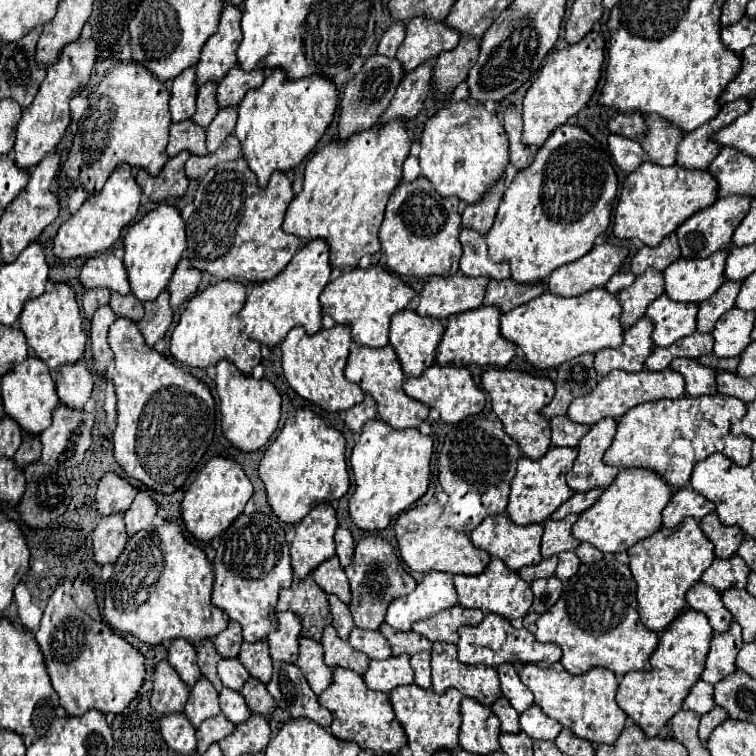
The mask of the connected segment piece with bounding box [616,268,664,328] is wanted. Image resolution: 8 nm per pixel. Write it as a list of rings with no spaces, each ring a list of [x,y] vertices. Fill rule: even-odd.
[[[648,268],[644,274],[636,276],[636,280],[632,282],[630,288],[624,288],[616,294],[622,304],[622,316],[620,316],[622,326],[628,328],[634,322],[638,322],[644,316],[648,304],[654,302],[662,294],[664,294],[662,272]]]

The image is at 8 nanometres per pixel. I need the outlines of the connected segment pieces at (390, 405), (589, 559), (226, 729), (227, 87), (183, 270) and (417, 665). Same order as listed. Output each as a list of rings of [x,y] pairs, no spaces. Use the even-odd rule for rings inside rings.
[[[356,346],[350,356],[348,356],[348,364],[346,364],[346,378],[354,384],[358,384],[364,392],[368,392],[374,400],[376,400],[376,408],[380,414],[380,420],[384,420],[386,424],[390,424],[396,430],[406,430],[406,428],[418,428],[420,422],[424,422],[428,418],[428,406],[424,406],[422,402],[416,402],[412,398],[408,398],[402,390],[402,382],[404,382],[404,372],[402,366],[396,358],[396,352],[390,346],[384,348],[364,348],[364,346]]]
[[[582,542],[576,550],[576,556],[580,558],[580,562],[582,564],[592,564],[592,562],[598,562],[598,560],[602,560],[602,552],[598,550],[598,548],[594,548],[594,546],[590,546],[590,544],[586,544],[586,542]]]
[[[222,714],[202,722],[200,728],[196,730],[196,738],[198,738],[198,750],[196,752],[204,754],[210,748],[210,744],[220,742],[222,738],[230,736],[230,732],[234,732],[234,724],[228,722]]]
[[[234,66],[226,78],[218,84],[216,102],[220,108],[234,108],[242,102],[248,90],[260,88],[264,82],[264,70],[262,72],[242,72],[238,66]]]
[[[186,258],[180,260],[180,264],[176,266],[176,272],[168,284],[170,306],[180,308],[180,304],[184,304],[188,298],[192,298],[200,286],[200,280],[202,280],[202,272],[192,268]]]
[[[418,652],[410,660],[414,670],[414,684],[422,688],[430,688],[430,652]]]

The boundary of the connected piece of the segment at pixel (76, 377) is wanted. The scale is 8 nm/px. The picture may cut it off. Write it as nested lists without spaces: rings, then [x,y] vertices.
[[[84,362],[58,368],[54,374],[60,404],[70,410],[82,410],[92,394],[92,374]]]

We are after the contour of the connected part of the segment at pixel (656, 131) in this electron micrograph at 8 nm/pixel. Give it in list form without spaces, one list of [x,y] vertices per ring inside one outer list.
[[[648,116],[646,126],[648,126],[646,138],[640,144],[648,154],[650,162],[658,166],[672,166],[676,160],[676,146],[678,142],[682,142],[684,132],[660,120],[658,116]]]

